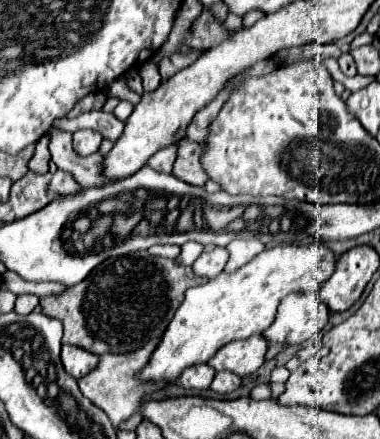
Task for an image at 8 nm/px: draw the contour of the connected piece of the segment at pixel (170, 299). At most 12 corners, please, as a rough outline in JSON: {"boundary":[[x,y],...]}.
{"boundary":[[147,250],[43,296],[63,344],[131,352],[165,332],[191,268]]}

